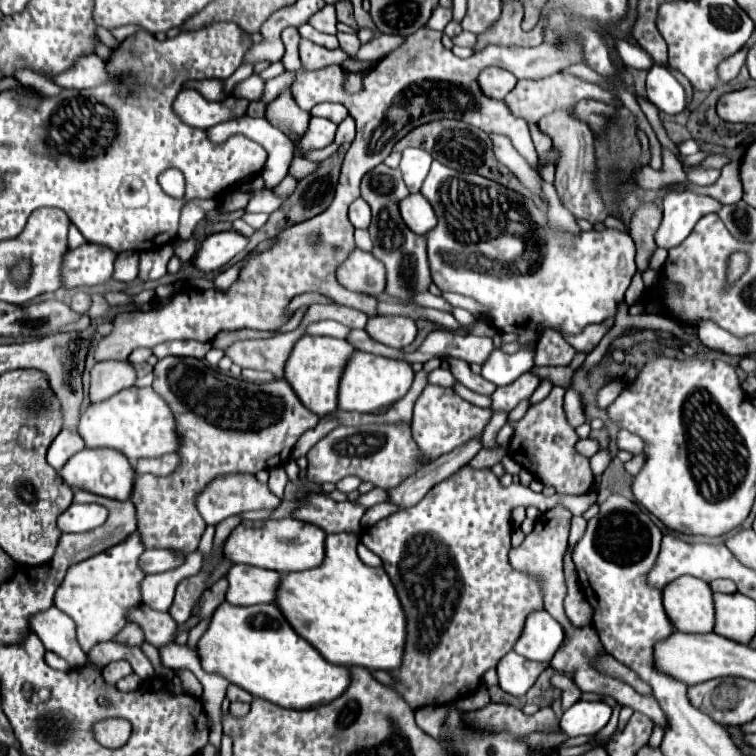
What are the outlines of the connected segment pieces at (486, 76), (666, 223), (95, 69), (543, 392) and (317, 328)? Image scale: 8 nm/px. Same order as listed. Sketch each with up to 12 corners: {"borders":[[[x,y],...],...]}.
{"borders":[[[489,66],[479,74],[487,96],[505,98],[517,78],[505,68]],[[665,188],[659,248],[675,248],[697,220],[717,212],[711,196]],[[95,54],[77,58],[53,76],[61,88],[93,88],[107,80]],[[549,380],[541,384],[529,399],[530,405],[542,401],[553,385]],[[335,320],[311,322],[305,336],[347,338],[349,328]]]}

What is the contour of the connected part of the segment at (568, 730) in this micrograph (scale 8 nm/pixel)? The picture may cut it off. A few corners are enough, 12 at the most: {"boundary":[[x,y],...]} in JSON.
{"boundary":[[575,702],[559,720],[569,736],[597,734],[611,718],[605,702]]}

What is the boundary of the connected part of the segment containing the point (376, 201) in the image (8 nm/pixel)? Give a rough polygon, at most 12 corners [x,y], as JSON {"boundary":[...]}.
{"boundary":[[375,166],[361,180],[371,206],[373,256],[385,292],[411,300],[431,282],[427,238],[411,232],[399,170]]}

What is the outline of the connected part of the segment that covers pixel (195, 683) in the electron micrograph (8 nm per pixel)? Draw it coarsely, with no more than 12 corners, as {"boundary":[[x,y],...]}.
{"boundary":[[177,670],[185,692],[201,696],[201,684],[191,672]]}

